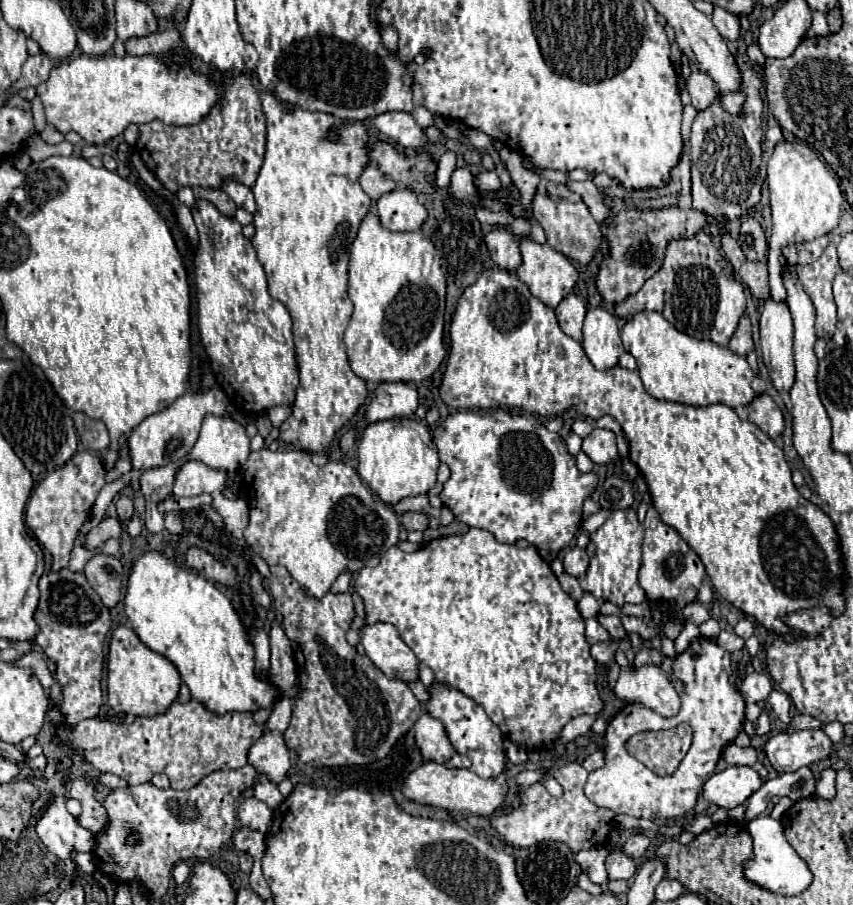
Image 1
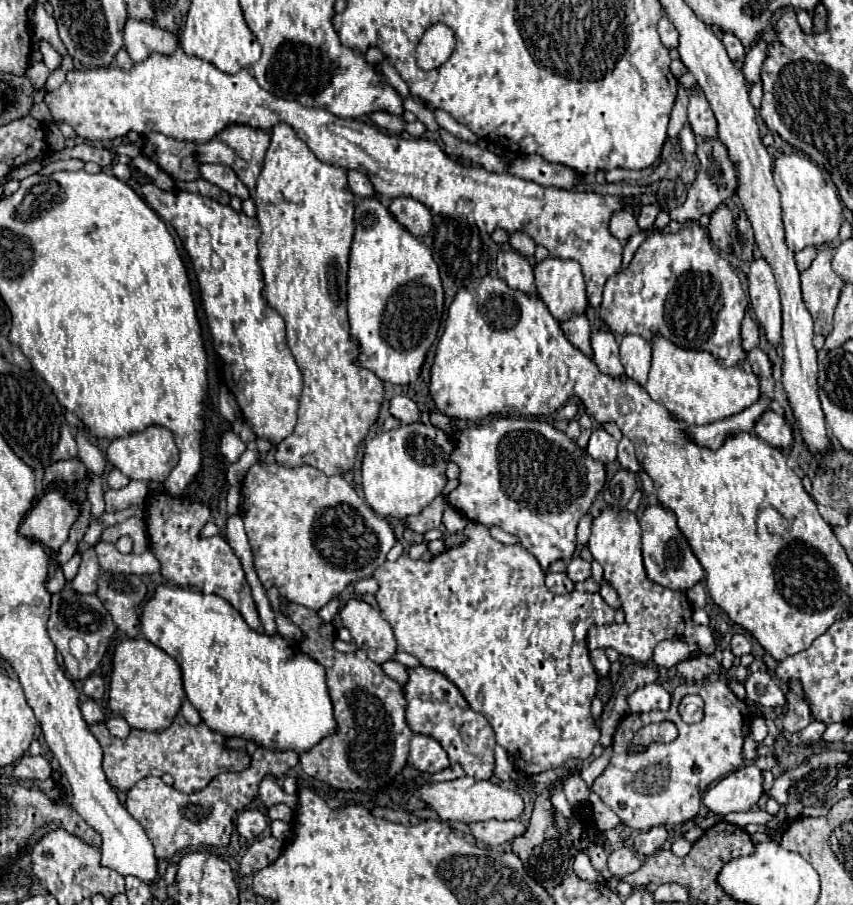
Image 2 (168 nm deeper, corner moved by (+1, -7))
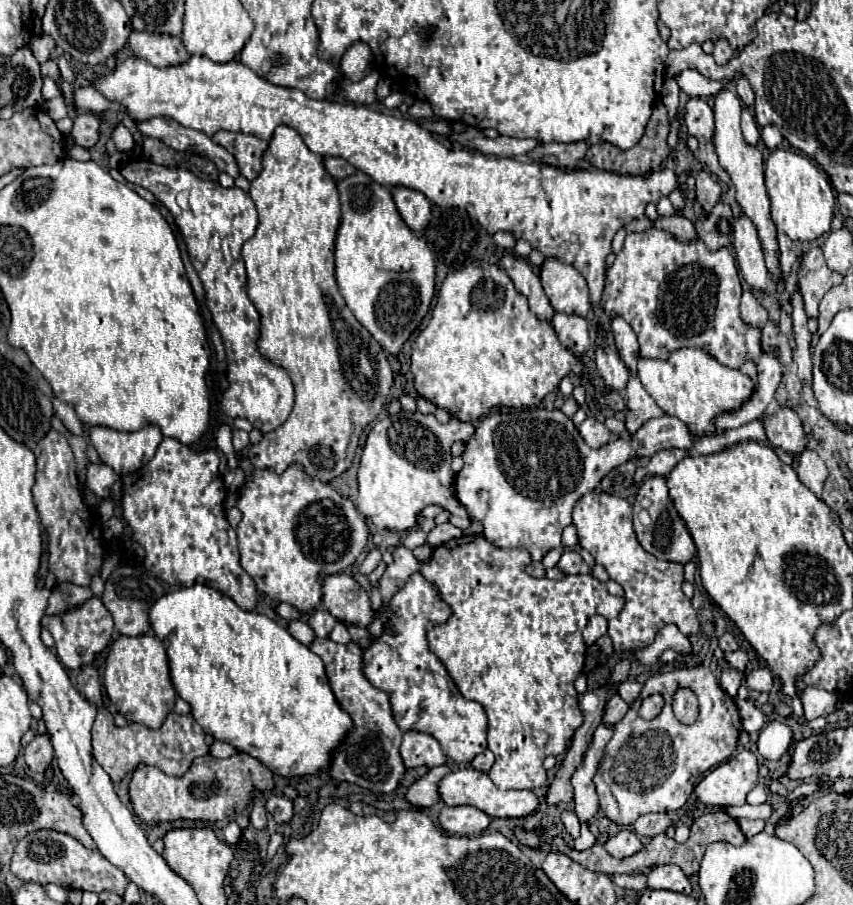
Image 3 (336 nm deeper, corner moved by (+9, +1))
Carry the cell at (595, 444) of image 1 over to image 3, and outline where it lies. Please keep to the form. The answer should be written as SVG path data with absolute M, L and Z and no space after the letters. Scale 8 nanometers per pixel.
M586 417L584 423L578 427L582 439L592 447L592 449L600 449L602 445L608 443L610 439L610 431L604 427L604 423L596 421L594 417Z

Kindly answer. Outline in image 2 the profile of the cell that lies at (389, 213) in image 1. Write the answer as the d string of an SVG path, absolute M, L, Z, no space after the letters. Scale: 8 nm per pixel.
M396 197L388 205L388 211L392 217L406 227L414 237L424 237L432 227L432 215L428 207L424 207L420 201L410 197Z

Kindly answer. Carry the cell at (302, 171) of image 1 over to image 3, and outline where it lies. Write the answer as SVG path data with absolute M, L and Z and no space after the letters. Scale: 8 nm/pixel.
M280 125L276 131L274 131L274 137L262 157L262 173L252 181L252 187L250 187L250 197L256 205L256 211L258 211L258 227L256 227L256 233L252 239L248 239L242 247L242 257L246 261L246 271L248 271L248 297L252 299L254 307L258 309L260 313L260 339L258 339L258 351L262 357L266 357L268 361L272 361L274 365L282 367L292 383L294 383L294 407L292 407L292 413L290 417L286 419L284 425L276 427L274 431L266 433L262 443L256 443L248 449L248 459L254 467L258 469L272 469L276 473L282 473L286 471L286 467L290 463L300 463L304 467L304 473L314 477L314 479L320 479L322 483L330 483L334 477L338 477L340 473L344 473L350 465L352 465L352 459L354 459L354 453L356 453L356 447L358 447L358 439L364 431L364 427L368 423L372 423L380 411L384 409L384 403L386 403L386 397L390 395L390 387L392 387L392 367L390 367L390 361L388 361L388 355L386 351L380 347L380 343L368 333L366 327L362 327L358 323L358 319L354 317L354 313L348 309L346 301L342 299L340 291L338 291L338 285L336 285L336 277L334 277L334 239L336 239L336 229L340 225L340 199L338 199L338 189L336 189L336 181L326 173L324 165L322 165L322 159L318 155L314 155L306 145L304 141L300 139L300 135L286 127L286 125Z

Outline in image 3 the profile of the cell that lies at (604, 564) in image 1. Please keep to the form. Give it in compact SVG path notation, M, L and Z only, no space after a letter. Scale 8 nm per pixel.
M598 489L590 491L578 499L572 523L582 549L590 551L596 563L608 571L610 579L624 587L626 605L618 617L608 621L608 635L612 637L614 651L634 651L650 645L656 633L668 623L678 625L684 635L698 631L696 611L692 609L690 599L682 593L684 565L658 559L642 549L632 529L632 505L626 499Z

